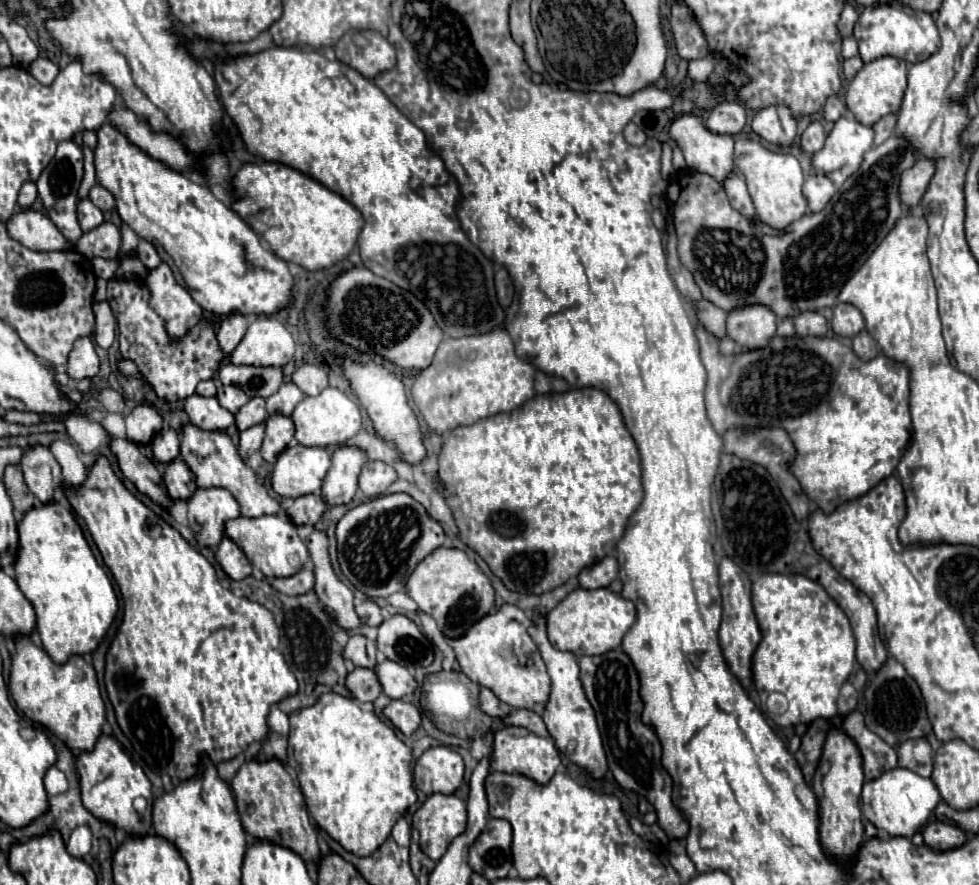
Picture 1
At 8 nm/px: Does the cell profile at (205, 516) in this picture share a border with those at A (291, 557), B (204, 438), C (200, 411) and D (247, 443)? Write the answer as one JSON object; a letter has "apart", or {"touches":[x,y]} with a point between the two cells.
{"A":{"touches":[227,521]},"B":{"touches":[228,491]},"C":"apart","D":"apart"}

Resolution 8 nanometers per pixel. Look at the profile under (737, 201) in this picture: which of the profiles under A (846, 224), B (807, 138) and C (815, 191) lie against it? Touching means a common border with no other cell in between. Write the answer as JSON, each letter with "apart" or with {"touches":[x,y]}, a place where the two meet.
{"A":{"touches":[732,205]},"B":"apart","C":"apart"}

